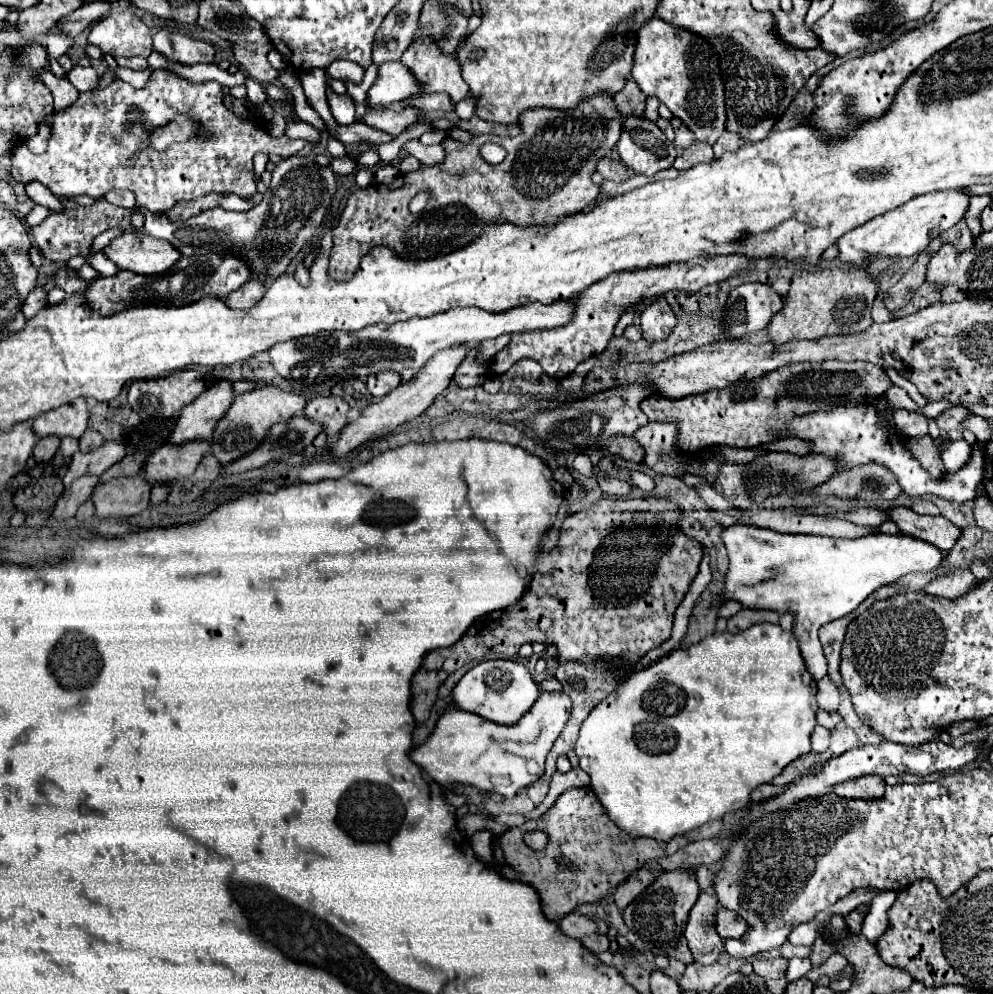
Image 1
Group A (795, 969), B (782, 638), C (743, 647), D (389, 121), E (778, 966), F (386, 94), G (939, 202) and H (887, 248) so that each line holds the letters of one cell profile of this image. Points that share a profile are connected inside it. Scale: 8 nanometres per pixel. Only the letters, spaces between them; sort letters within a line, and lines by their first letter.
A
B C
D
E
F
G H

